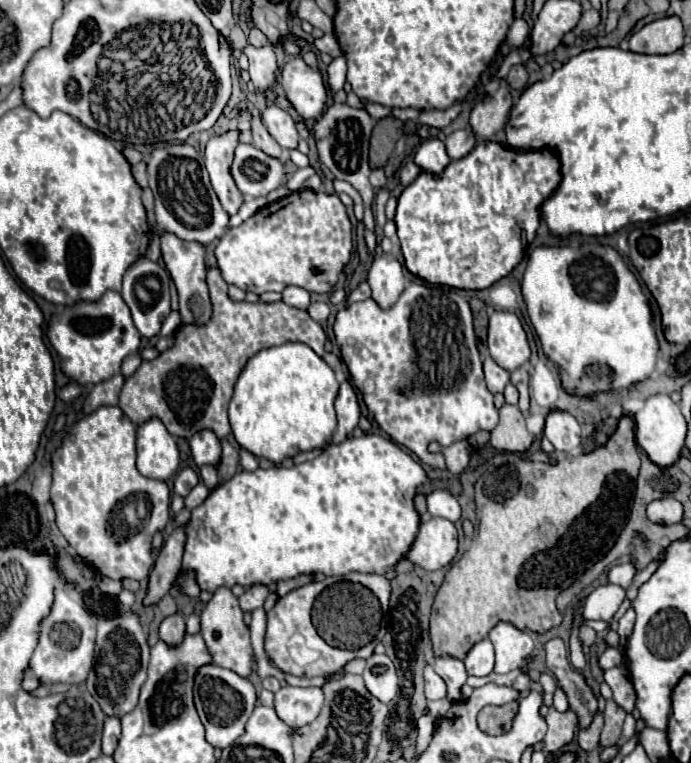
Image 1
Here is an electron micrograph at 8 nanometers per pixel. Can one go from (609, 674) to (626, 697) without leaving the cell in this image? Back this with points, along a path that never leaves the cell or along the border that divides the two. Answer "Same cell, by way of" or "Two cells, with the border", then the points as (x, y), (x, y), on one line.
Same cell, by way of (623, 683)

